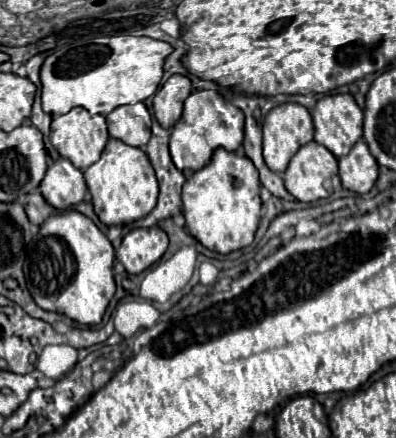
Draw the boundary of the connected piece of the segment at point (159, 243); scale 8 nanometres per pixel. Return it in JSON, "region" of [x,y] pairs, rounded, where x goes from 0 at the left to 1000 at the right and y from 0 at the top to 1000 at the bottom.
{"region":[[[402,518],[336,523],[311,541],[306,564],[295,568],[295,596],[316,610],[321,623],[361,623],[391,605],[422,573],[427,541]]]}

